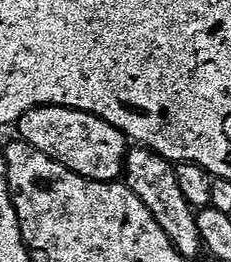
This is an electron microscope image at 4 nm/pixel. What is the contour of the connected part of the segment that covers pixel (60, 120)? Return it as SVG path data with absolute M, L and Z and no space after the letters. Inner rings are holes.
M44 105L23 116L17 123L18 129L18 136L22 140L37 147L37 151L41 151L48 159L63 166L70 173L87 177L91 181L108 183L118 182L124 176L123 169L115 158L115 148L120 141L117 131L92 113L82 113L60 105Z

